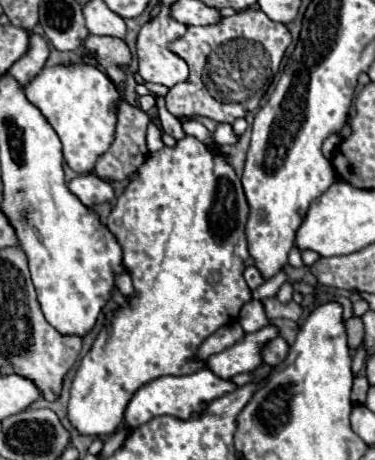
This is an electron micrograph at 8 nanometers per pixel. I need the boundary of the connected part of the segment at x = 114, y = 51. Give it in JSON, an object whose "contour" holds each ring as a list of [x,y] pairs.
{"contour":[[[90,35],[86,39],[86,51],[92,53],[92,49],[96,51],[98,61],[102,63],[102,67],[106,69],[106,73],[110,75],[110,79],[116,83],[118,89],[124,89],[124,73],[120,69],[120,63],[130,63],[132,55],[128,45],[118,39],[118,37],[96,37]]]}

